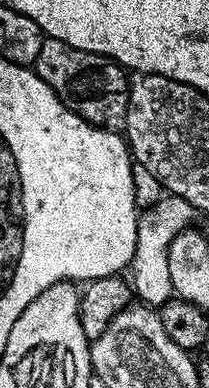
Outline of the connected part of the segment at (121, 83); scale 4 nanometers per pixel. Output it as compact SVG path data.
M45 37L34 72L56 92L70 111L100 129L123 130L128 110L129 70L110 57L70 47L53 37Z

